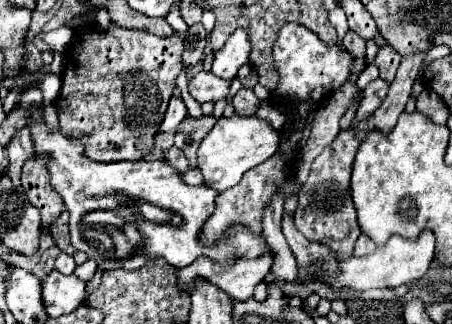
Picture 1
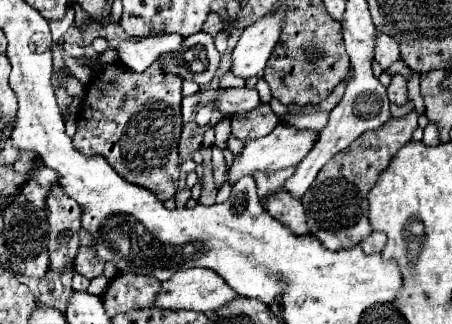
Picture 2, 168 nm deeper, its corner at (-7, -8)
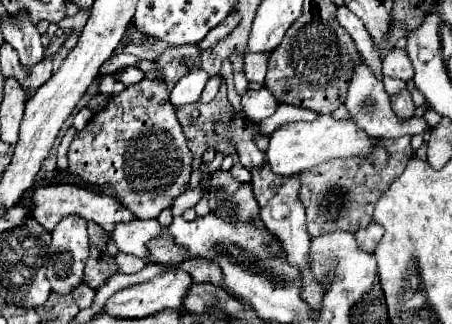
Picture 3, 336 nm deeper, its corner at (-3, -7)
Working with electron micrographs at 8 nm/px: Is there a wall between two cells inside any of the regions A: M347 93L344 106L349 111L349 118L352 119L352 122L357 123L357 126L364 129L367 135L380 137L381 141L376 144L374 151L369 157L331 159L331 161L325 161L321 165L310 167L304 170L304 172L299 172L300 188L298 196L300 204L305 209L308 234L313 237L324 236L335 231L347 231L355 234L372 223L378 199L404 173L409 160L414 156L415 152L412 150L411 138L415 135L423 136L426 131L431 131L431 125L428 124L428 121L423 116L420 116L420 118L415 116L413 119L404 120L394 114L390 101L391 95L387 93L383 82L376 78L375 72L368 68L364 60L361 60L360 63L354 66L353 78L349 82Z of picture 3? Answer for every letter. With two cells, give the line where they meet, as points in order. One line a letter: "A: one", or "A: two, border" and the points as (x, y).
A: two, border (410, 138), (407, 135), (403, 135), (392, 139), (381, 139)

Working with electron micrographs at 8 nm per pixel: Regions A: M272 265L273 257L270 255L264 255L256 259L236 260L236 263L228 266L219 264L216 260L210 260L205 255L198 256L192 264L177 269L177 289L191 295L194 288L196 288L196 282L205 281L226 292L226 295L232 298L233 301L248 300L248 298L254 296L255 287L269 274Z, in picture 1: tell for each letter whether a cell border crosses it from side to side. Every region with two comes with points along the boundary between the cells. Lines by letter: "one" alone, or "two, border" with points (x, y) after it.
A: one

